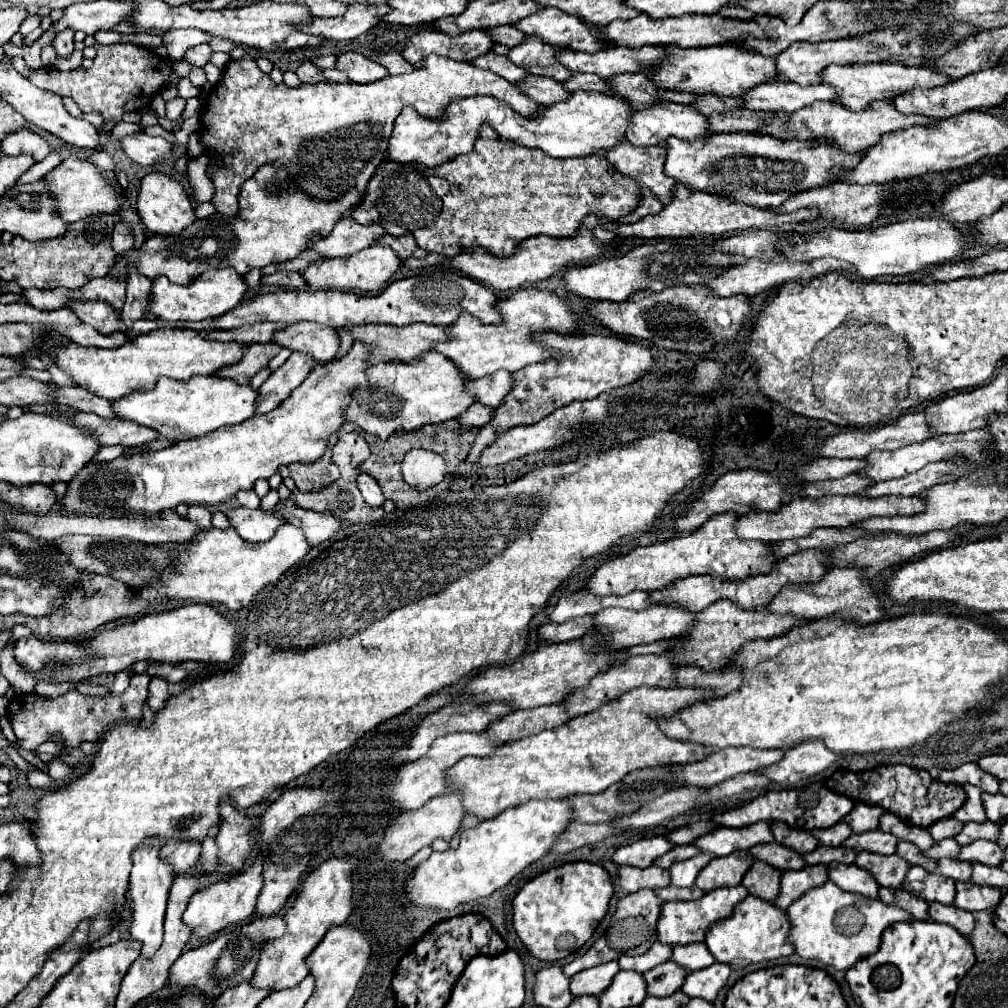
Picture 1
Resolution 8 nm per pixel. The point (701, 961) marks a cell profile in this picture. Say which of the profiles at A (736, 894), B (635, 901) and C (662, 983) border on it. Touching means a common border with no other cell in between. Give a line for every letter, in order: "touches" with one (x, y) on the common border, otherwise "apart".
A: touches (687, 943)
B: apart
C: touches (680, 965)

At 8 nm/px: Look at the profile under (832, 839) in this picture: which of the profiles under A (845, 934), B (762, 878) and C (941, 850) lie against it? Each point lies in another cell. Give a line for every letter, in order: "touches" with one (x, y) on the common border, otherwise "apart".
A: apart
B: apart
C: apart

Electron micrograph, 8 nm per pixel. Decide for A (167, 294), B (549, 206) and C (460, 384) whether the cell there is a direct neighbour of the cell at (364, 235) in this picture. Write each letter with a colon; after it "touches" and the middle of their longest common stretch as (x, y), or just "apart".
A: apart
B: touches (367, 223)
C: apart

